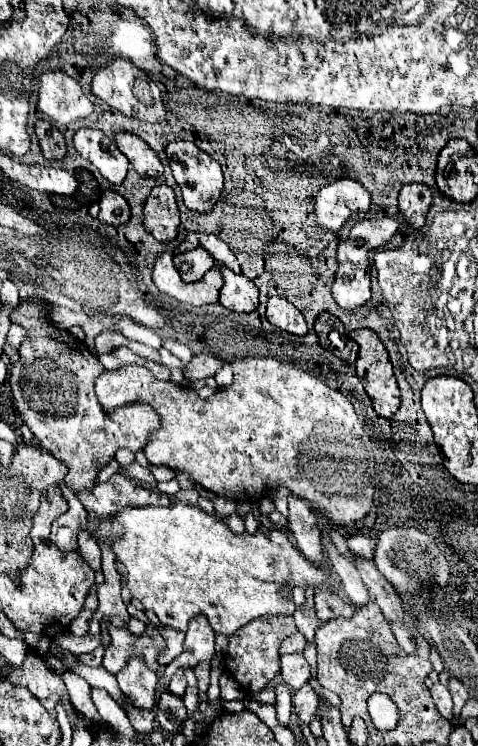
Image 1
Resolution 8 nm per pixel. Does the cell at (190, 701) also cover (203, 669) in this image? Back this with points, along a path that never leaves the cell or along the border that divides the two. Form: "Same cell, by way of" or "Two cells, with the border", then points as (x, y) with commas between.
Two cells, with the border (194, 669), (194, 674), (197, 678), (199, 697), (201, 701)

